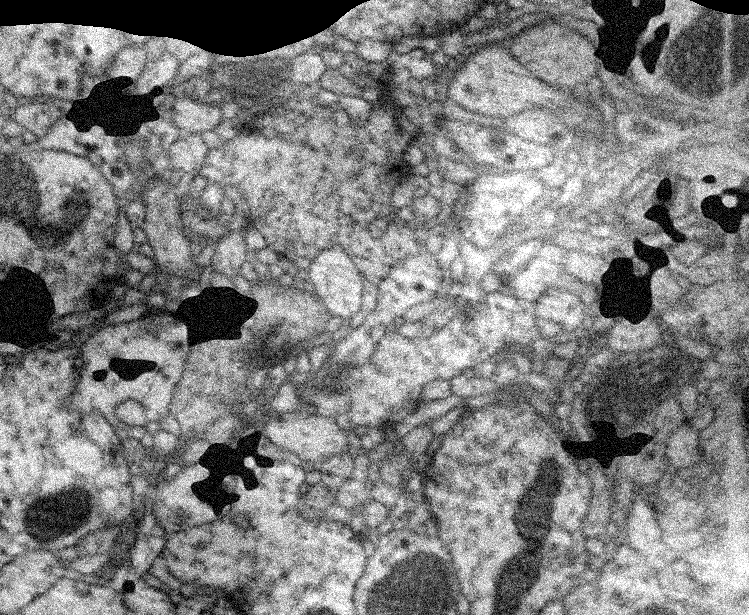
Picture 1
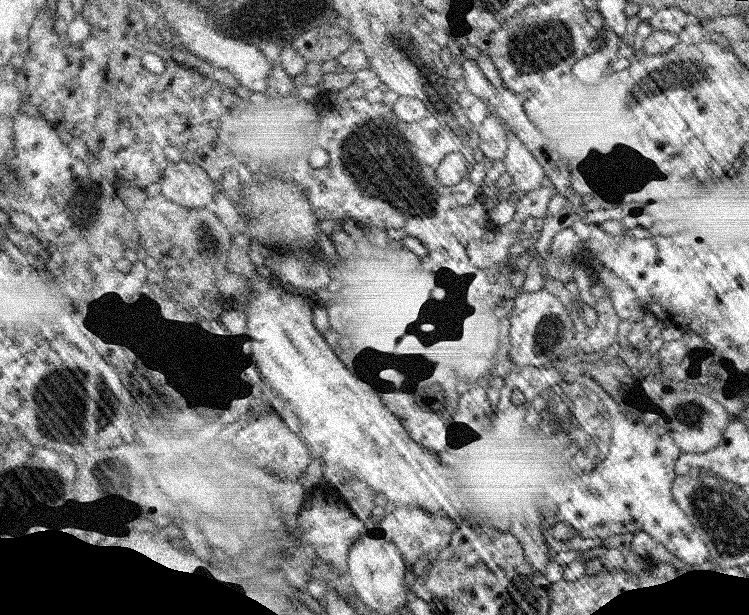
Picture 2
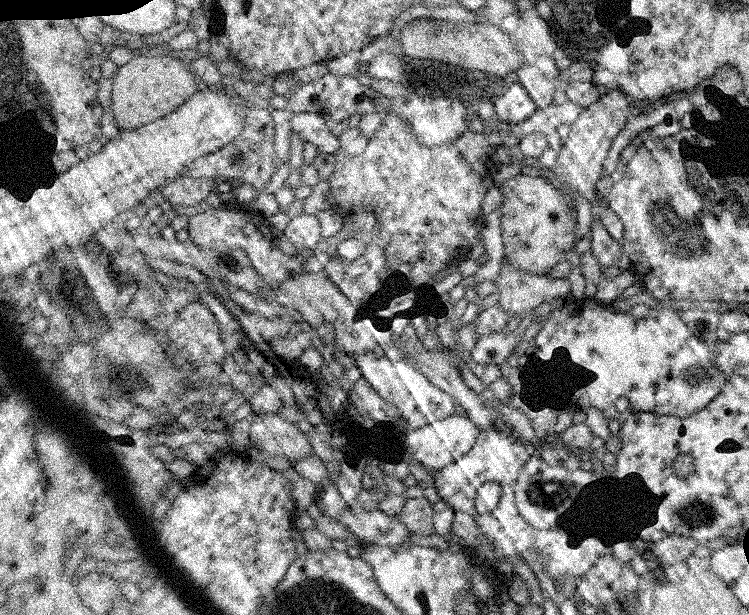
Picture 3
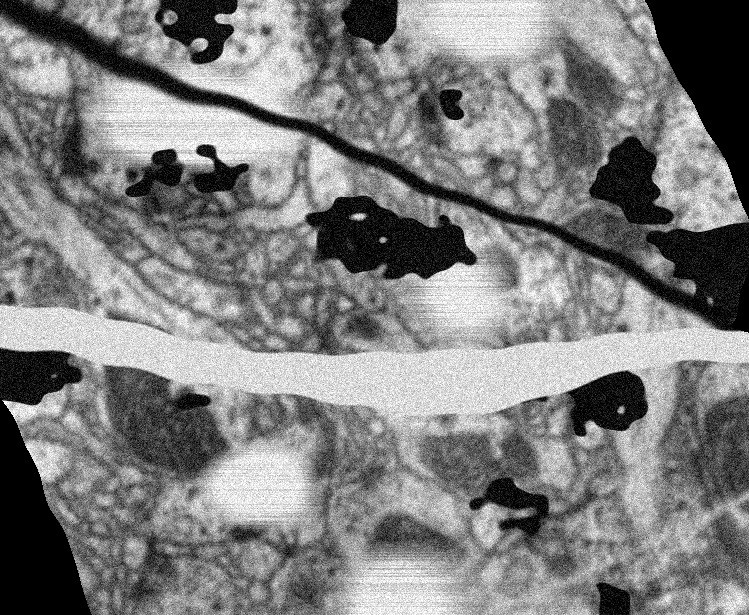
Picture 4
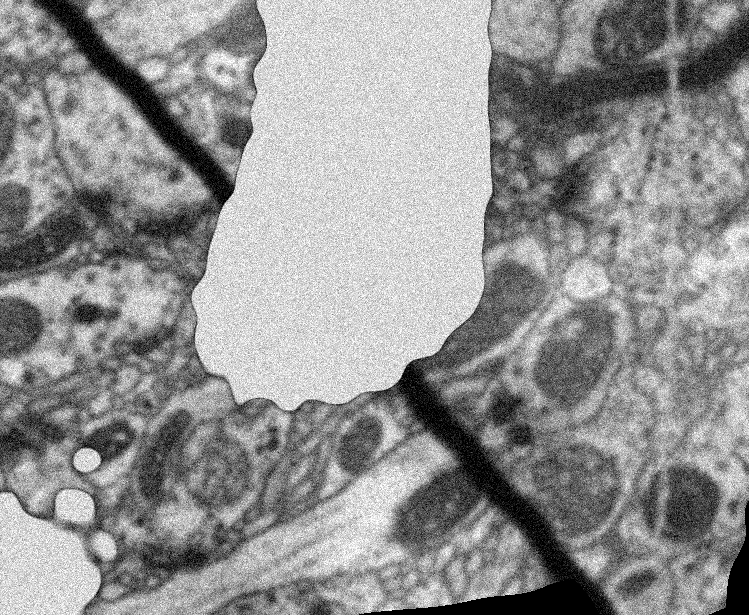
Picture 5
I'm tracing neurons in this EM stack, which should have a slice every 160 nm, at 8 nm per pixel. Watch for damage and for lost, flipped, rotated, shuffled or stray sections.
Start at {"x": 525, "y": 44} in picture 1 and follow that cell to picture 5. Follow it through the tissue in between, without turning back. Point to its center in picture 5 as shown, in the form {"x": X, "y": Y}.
{"x": 517, "y": 21}

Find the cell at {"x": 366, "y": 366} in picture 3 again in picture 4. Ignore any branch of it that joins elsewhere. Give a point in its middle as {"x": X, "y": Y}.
{"x": 298, "y": 209}

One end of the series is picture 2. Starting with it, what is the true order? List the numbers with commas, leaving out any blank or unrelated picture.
2, 5, 4, 3, 1

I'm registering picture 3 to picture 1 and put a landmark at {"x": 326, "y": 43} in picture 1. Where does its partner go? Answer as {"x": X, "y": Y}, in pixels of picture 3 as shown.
{"x": 386, "y": 51}

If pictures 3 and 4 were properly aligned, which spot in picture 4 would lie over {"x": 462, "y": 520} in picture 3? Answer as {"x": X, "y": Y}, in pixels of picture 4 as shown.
{"x": 192, "y": 202}

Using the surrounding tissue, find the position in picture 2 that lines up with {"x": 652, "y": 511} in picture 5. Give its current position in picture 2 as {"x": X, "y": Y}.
{"x": 100, "y": 409}

